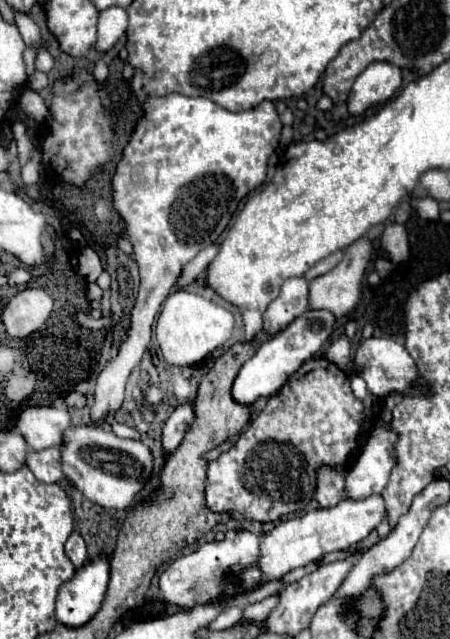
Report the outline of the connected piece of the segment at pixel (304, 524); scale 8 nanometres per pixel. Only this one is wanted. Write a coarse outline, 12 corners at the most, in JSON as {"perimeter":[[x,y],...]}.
{"perimeter":[[381,494],[261,532],[263,580],[349,550],[387,518]]}

